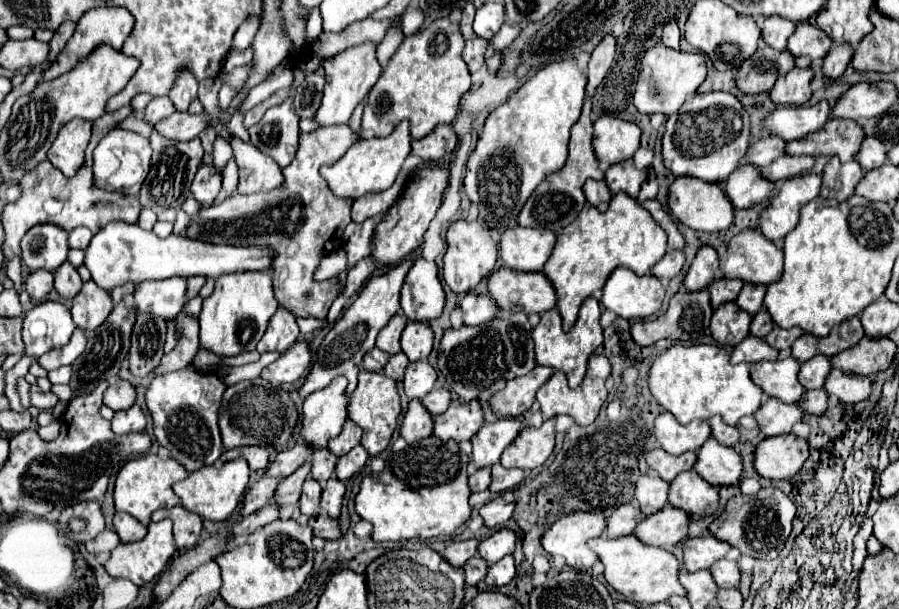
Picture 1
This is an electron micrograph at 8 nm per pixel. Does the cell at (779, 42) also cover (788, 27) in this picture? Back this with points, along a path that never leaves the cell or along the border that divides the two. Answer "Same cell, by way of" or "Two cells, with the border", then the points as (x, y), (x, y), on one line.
Same cell, by way of (781, 35)

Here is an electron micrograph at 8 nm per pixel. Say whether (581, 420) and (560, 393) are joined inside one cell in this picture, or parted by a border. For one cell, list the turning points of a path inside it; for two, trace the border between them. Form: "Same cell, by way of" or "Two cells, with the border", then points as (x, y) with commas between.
Same cell, by way of (578, 401)

